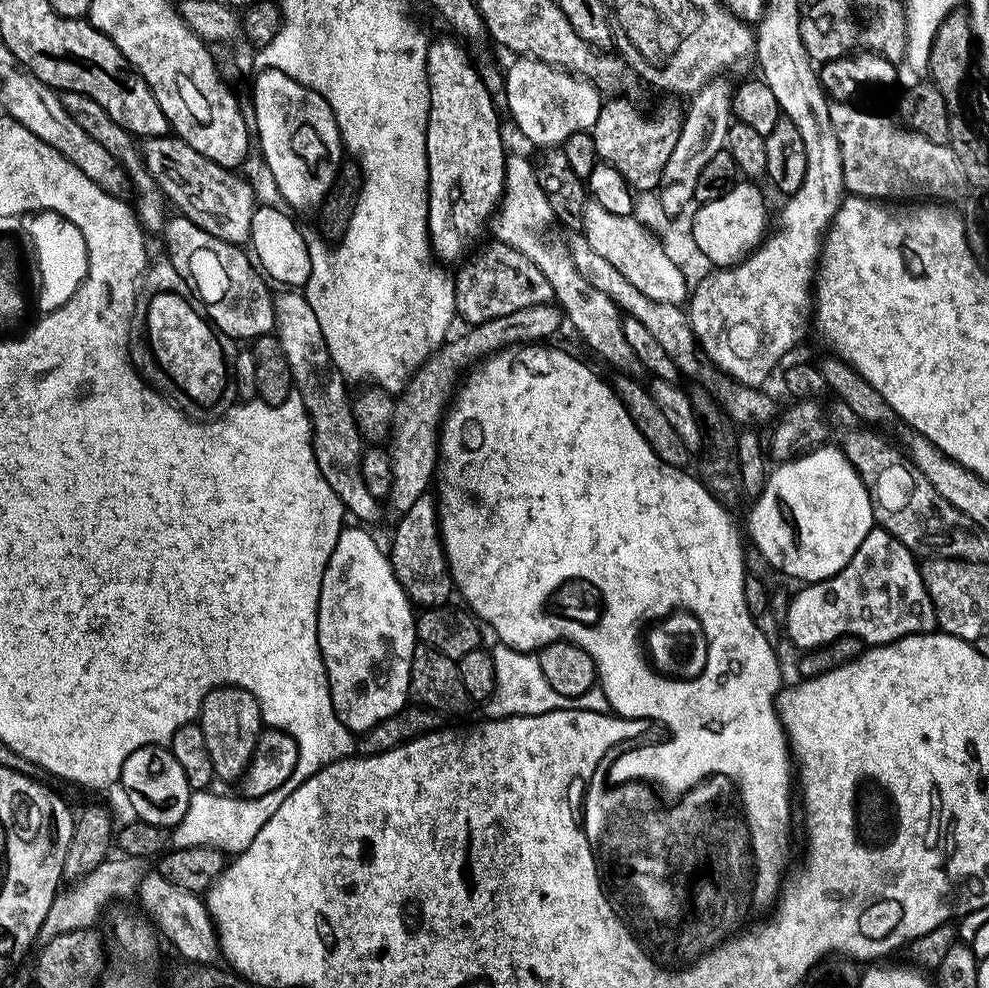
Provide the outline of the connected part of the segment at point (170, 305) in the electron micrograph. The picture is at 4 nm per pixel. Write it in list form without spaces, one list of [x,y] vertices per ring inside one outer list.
[[[160,292],[156,297],[153,298],[152,301],[148,304],[148,344],[152,347],[152,352],[156,355],[156,360],[160,363],[160,368],[165,372],[166,375],[169,376],[170,379],[173,380],[174,383],[177,384],[178,387],[181,388],[182,391],[185,392],[186,395],[189,396],[190,399],[193,400],[196,404],[207,404],[207,406],[213,406],[218,403],[220,396],[223,394],[223,390],[230,384],[230,364],[227,360],[224,361],[224,348],[220,345],[221,337],[217,335],[214,331],[213,325],[209,323],[207,319],[199,311],[196,312],[192,309],[193,301],[191,299],[183,300],[182,297],[179,296],[176,292]]]

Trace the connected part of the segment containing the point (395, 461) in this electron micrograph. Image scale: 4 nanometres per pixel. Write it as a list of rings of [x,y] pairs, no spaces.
[[[555,303],[528,306],[526,310],[514,310],[502,318],[490,318],[490,322],[473,324],[460,337],[449,339],[440,345],[432,356],[414,373],[403,392],[399,393],[392,409],[390,443],[386,451],[392,463],[392,490],[387,503],[392,503],[393,513],[410,510],[418,498],[422,498],[434,484],[438,472],[438,437],[446,409],[461,383],[462,377],[477,362],[499,353],[505,348],[527,342],[544,342],[559,330],[562,312]]]

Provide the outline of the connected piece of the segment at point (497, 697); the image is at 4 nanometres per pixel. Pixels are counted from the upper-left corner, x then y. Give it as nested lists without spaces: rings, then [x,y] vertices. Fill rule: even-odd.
[[[497,643],[491,649],[494,658],[494,694],[483,705],[484,716],[501,720],[507,716],[537,716],[553,712],[559,708],[577,708],[591,712],[608,712],[608,699],[599,686],[586,690],[581,696],[563,696],[546,682],[542,674],[539,655],[531,652],[519,652],[507,648],[505,644]]]

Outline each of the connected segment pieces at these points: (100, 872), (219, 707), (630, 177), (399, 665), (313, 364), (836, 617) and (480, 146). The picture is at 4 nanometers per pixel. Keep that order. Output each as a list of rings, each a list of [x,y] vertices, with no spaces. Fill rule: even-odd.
[[[109,858],[103,860],[90,874],[86,874],[81,880],[75,881],[68,893],[57,895],[56,900],[50,906],[50,914],[46,914],[46,922],[42,922],[39,939],[41,941],[54,938],[60,932],[69,932],[79,928],[93,927],[96,919],[104,912],[104,907],[111,900],[120,900],[123,896],[128,896],[137,891],[142,879],[141,861],[131,858]]]
[[[229,684],[225,688],[210,690],[200,707],[198,723],[202,735],[206,737],[206,747],[210,749],[210,762],[214,762],[216,780],[239,781],[248,769],[262,731],[260,707],[254,694]]]
[[[608,98],[601,103],[598,122],[590,129],[594,150],[603,163],[614,166],[626,178],[633,193],[655,193],[660,187],[660,172],[666,166],[666,158],[670,158],[670,150],[678,142],[682,112],[679,107],[664,108],[653,120],[647,120],[632,102],[628,98]]]
[[[348,526],[341,531],[322,574],[318,602],[318,646],[326,666],[330,698],[337,721],[353,734],[378,726],[378,722],[390,718],[390,714],[409,703],[410,666],[418,646],[414,605],[394,574],[389,553],[380,549],[379,542],[364,529],[367,527],[356,527],[360,528]]]
[[[296,290],[281,291],[276,301],[276,326],[274,335],[280,339],[286,362],[292,371],[295,391],[302,398],[312,419],[312,449],[322,470],[322,478],[330,482],[330,490],[338,494],[349,517],[357,516],[357,521],[368,522],[380,512],[381,501],[362,482],[360,453],[362,451],[362,433],[356,426],[356,416],[352,412],[353,397],[348,396],[349,385],[341,372],[332,366],[332,359],[322,338],[322,326],[310,310],[310,302]]]
[[[873,526],[870,534],[862,538],[862,546],[854,550],[854,558],[838,574],[825,580],[805,583],[795,597],[789,599],[788,611],[783,613],[784,628],[788,636],[803,650],[815,650],[833,644],[843,636],[854,636],[857,641],[868,646],[893,644],[904,636],[915,636],[918,632],[931,632],[937,627],[936,611],[930,594],[920,573],[921,565],[917,557],[903,544],[898,542],[886,529]]]
[[[433,39],[428,46],[428,57],[426,58],[426,70],[428,71],[428,97],[430,106],[428,107],[428,125],[426,126],[426,158],[428,159],[428,240],[432,243],[432,254],[437,261],[456,260],[460,262],[465,259],[469,251],[468,240],[472,240],[480,231],[489,227],[494,213],[499,205],[500,197],[504,195],[504,140],[500,137],[500,116],[498,105],[492,100],[491,94],[486,90],[482,82],[477,65],[468,61],[468,56],[452,40]]]

